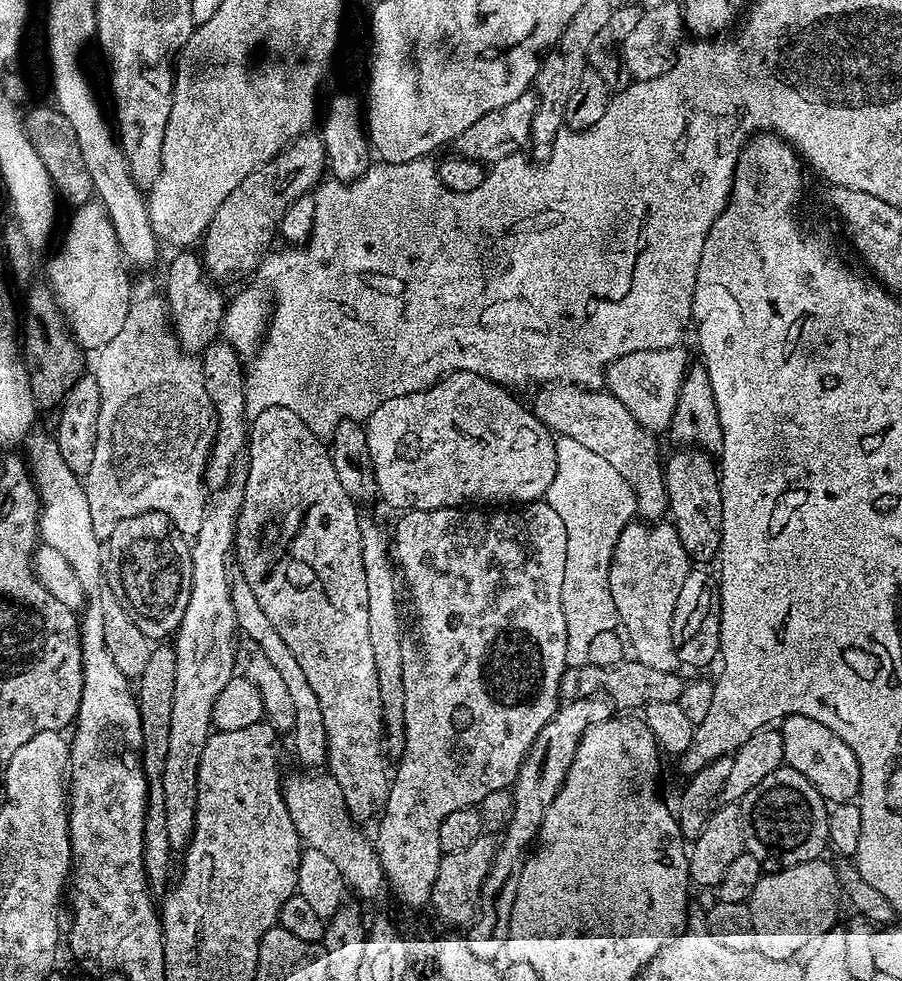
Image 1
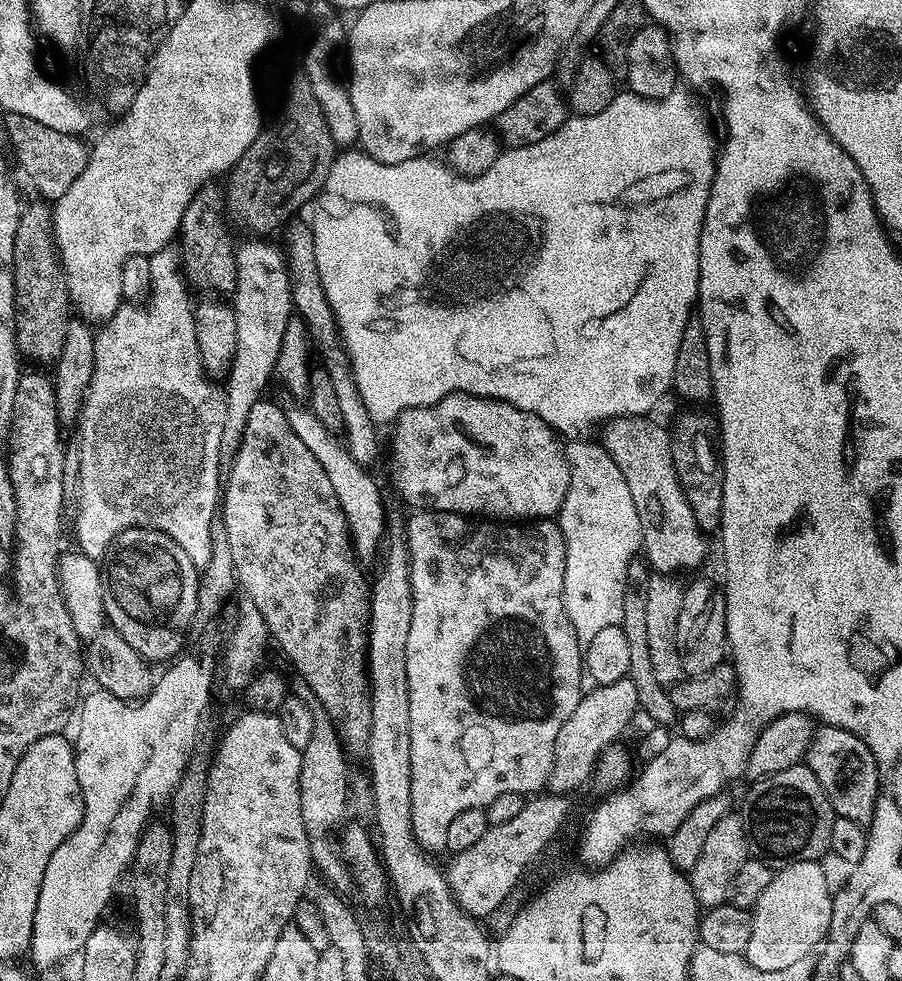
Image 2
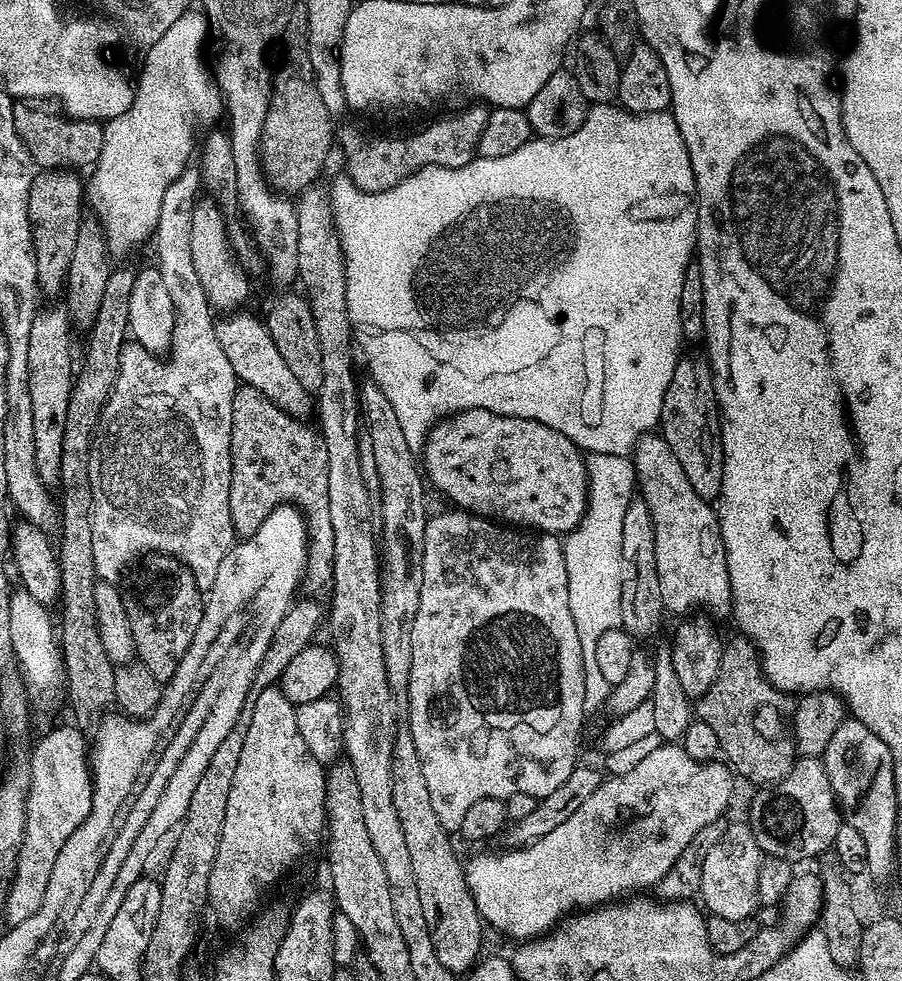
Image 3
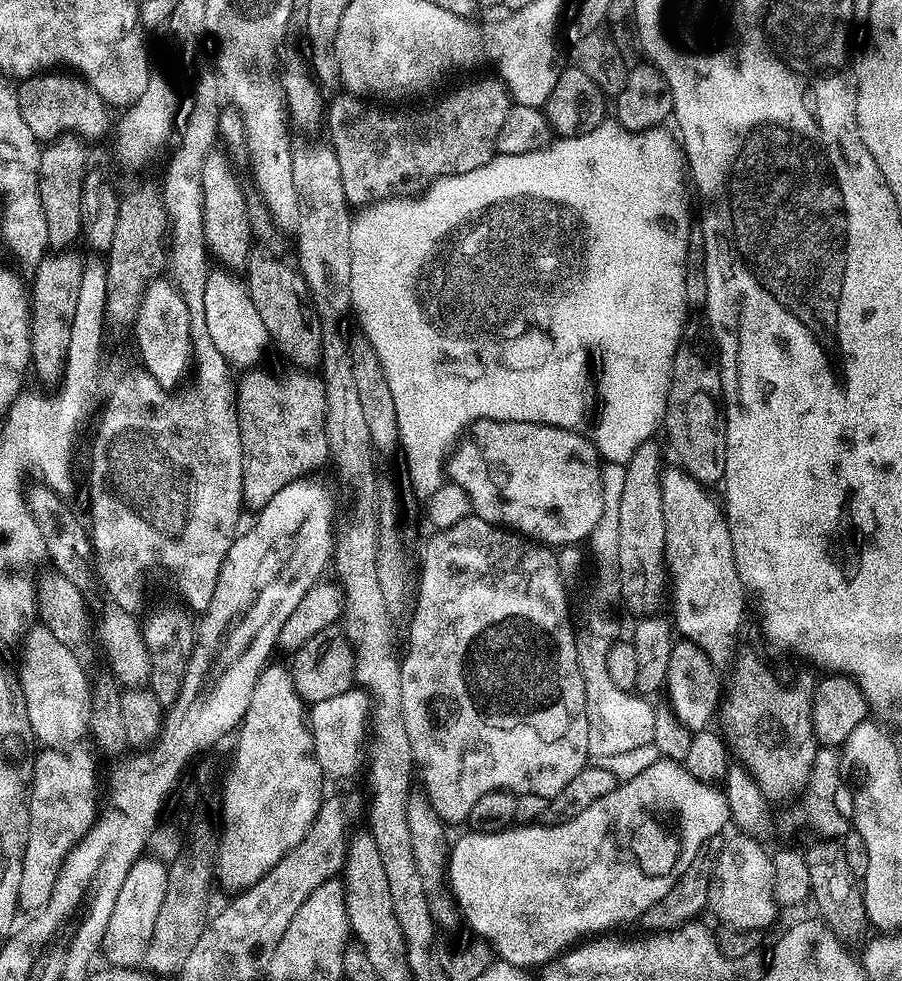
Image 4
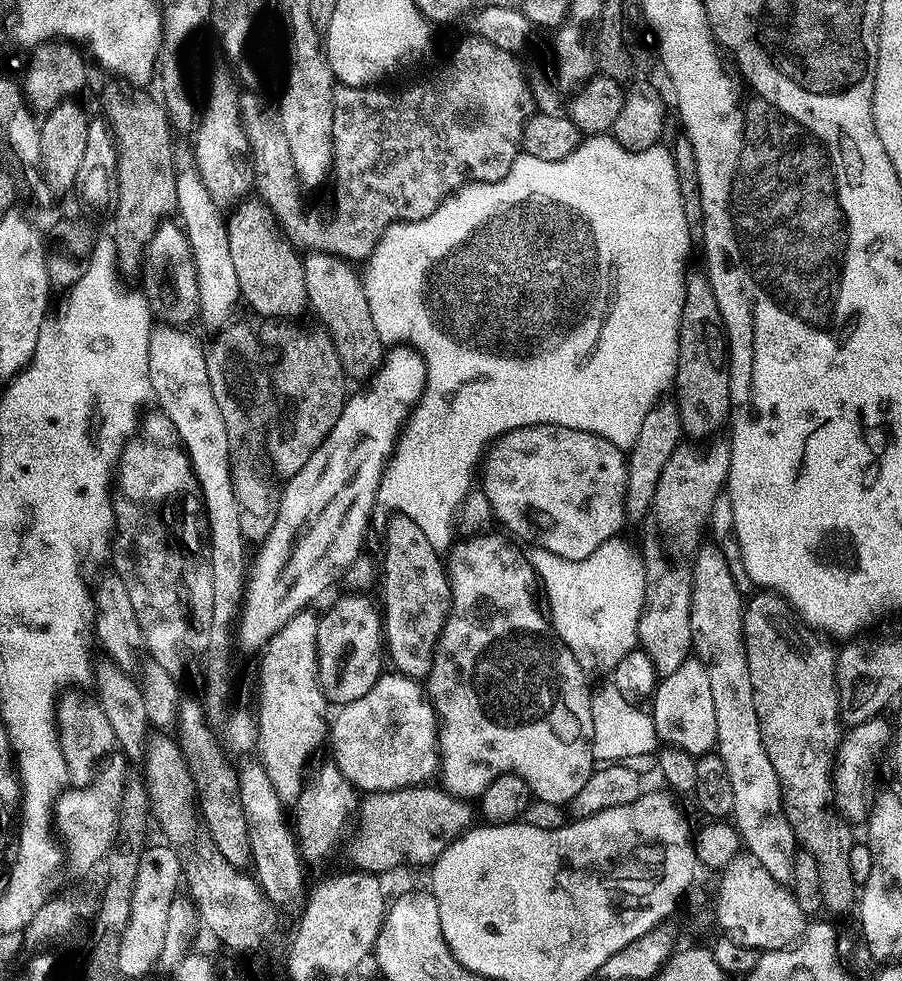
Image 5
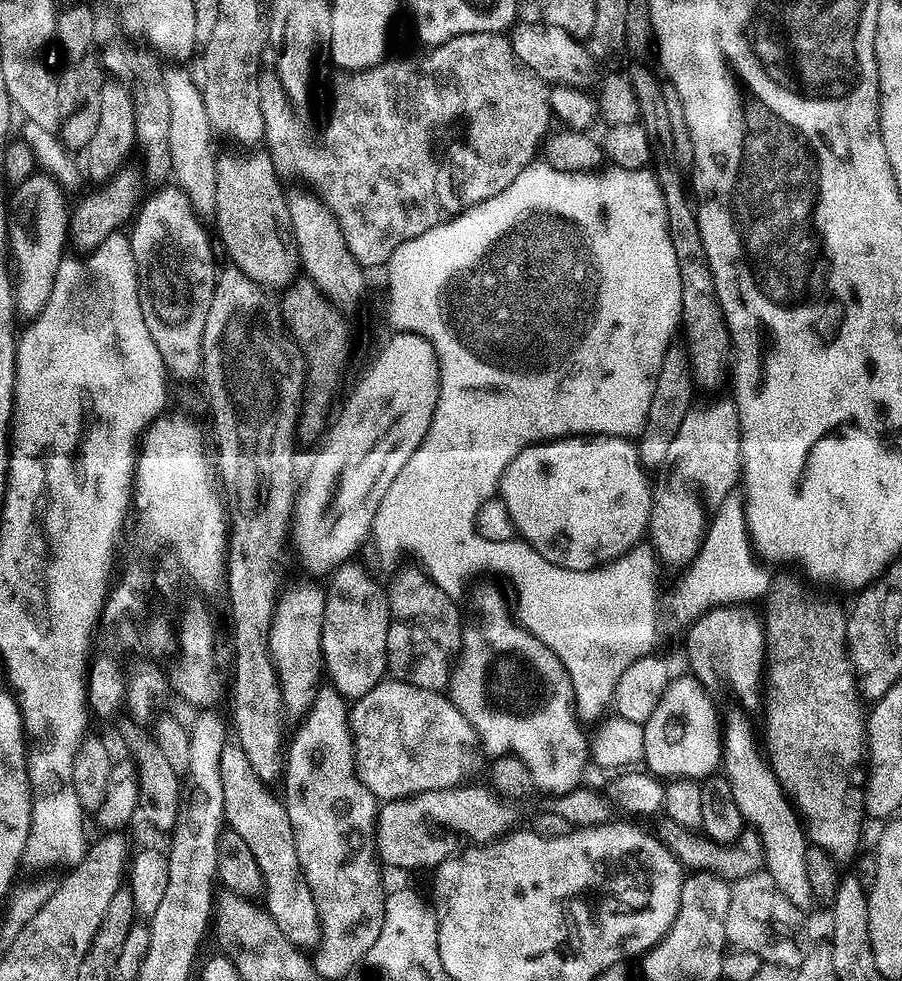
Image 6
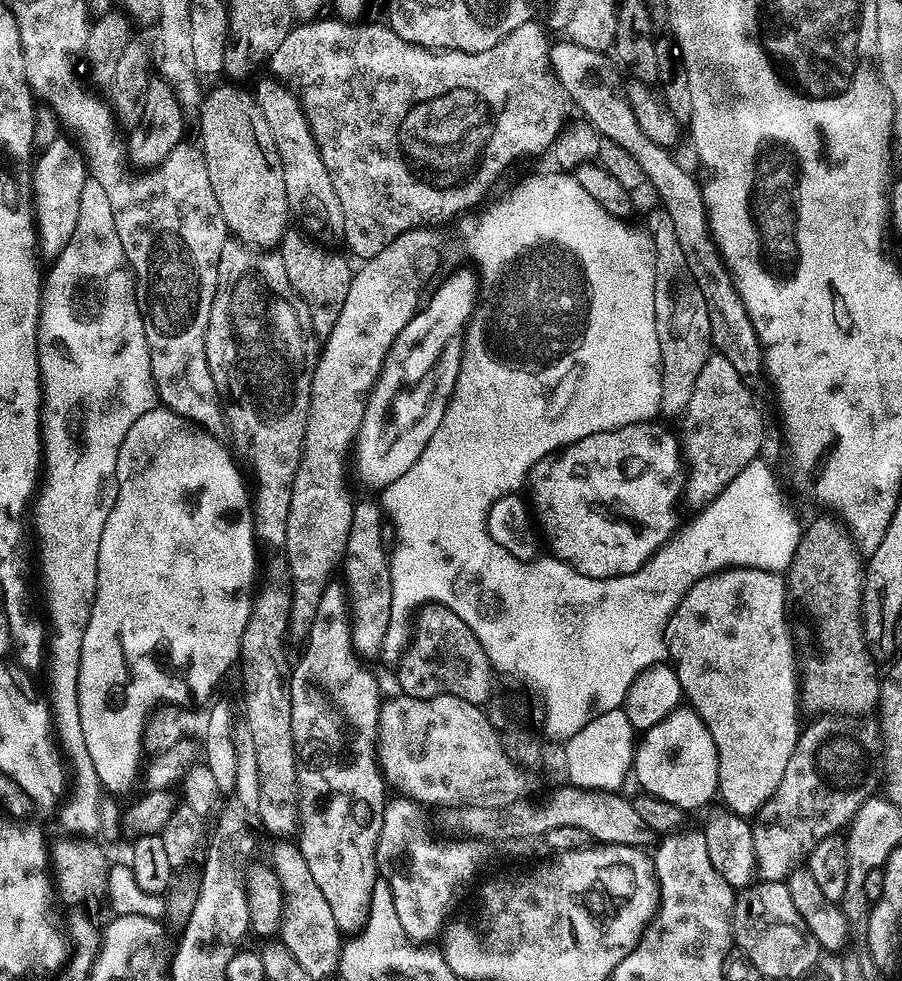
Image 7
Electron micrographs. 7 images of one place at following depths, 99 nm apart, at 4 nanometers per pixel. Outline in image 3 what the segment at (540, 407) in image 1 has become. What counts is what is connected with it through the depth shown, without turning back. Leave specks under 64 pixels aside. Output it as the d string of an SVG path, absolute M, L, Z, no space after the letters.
M660 434L641 436L634 449L636 482L639 495L650 510L654 522L655 558L658 570L658 586L662 590L662 602L669 613L696 614L703 610L709 617L728 616L732 611L730 574L726 562L726 546L720 529L717 509L695 493L682 465L673 450Z

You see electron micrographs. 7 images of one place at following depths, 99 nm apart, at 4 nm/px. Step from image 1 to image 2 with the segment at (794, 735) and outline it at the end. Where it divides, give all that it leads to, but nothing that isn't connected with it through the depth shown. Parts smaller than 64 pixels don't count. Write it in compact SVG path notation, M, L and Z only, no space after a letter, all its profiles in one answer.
M829 724L817 727L812 733L806 763L814 778L818 778L822 790L826 790L836 816L850 818L850 822L862 825L871 821L880 793L880 775L874 762L874 754L870 754L866 742L862 742L860 736Z

